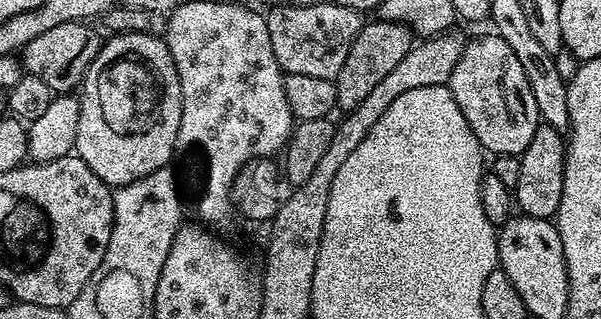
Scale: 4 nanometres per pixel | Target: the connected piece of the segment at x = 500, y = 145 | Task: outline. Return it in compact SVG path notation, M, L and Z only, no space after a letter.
M494 35L470 38L457 67L453 67L449 88L461 115L465 115L465 123L488 154L518 155L529 147L529 139L541 123L539 112L537 103L533 103L533 91L529 91L529 79L525 79L525 71L521 71L521 63L505 39Z

